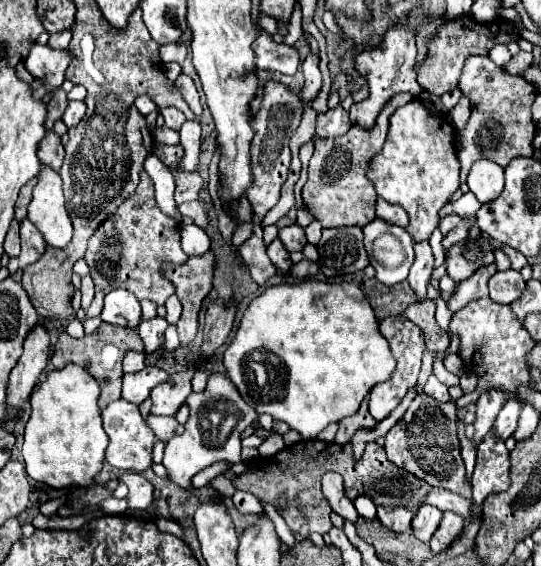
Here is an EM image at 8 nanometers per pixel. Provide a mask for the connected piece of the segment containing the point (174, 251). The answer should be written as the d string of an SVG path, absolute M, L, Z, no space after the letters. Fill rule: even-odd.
M142 171L140 175L142 179L138 185L142 185L142 193L136 191L130 199L126 199L116 215L104 221L100 229L96 229L92 241L88 243L86 261L92 269L90 275L96 283L96 295L86 311L86 319L100 315L106 293L120 287L132 291L138 301L150 299L156 305L162 305L170 295L174 295L174 285L162 275L160 265L166 261L184 263L188 259L188 255L180 247L180 229L176 221L156 207L150 175L146 171Z

